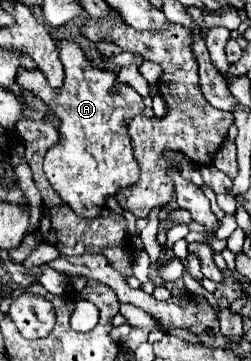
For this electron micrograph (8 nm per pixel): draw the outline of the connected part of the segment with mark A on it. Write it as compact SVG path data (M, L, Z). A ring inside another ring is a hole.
M60 38L56 42L58 42L58 52L60 52L60 58L64 60L64 70L66 70L66 80L64 80L62 88L52 88L48 84L46 76L38 68L36 70L20 68L16 82L22 88L36 92L36 96L40 96L52 108L52 112L56 112L56 116L60 116L60 120L62 120L62 124L58 128L60 142L56 146L52 146L44 158L44 172L48 176L48 182L58 192L58 196L78 216L94 218L100 214L100 208L106 204L108 196L116 194L116 190L120 190L120 188L132 186L138 180L140 166L134 156L132 138L128 136L128 122L132 120L132 116L138 116L144 112L144 102L142 102L142 96L132 86L116 80L116 72L96 68L92 64L92 60L88 60L88 56L84 54L80 44L64 40L64 38Z

